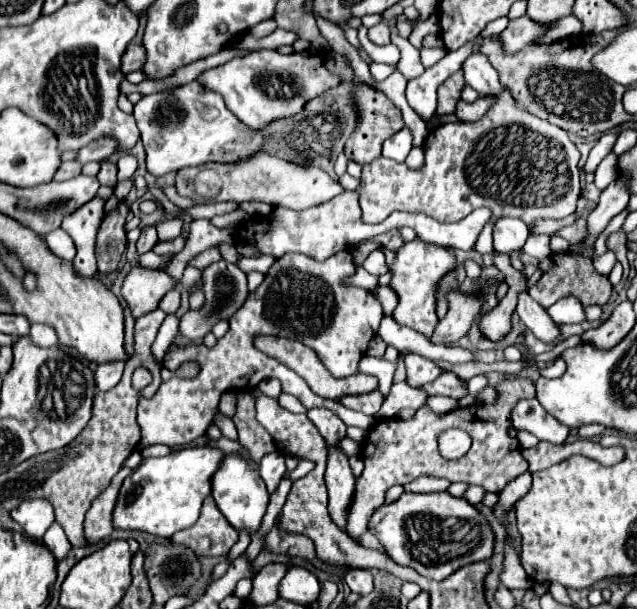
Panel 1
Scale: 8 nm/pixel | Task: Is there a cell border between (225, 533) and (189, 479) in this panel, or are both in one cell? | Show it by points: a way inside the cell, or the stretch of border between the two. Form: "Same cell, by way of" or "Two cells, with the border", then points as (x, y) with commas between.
Two cells, with the border (169, 540), (175, 532), (180, 532), (195, 524), (199, 519), (202, 503), (207, 496), (211, 495)

